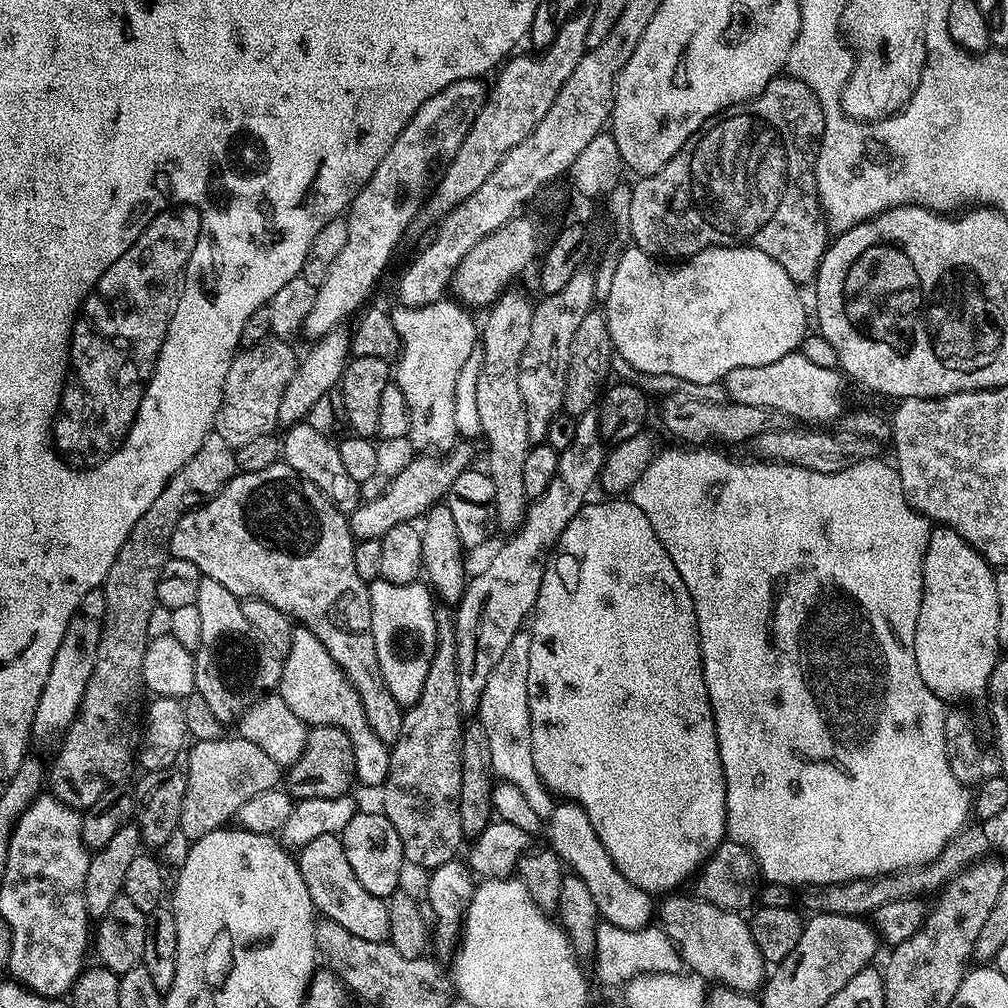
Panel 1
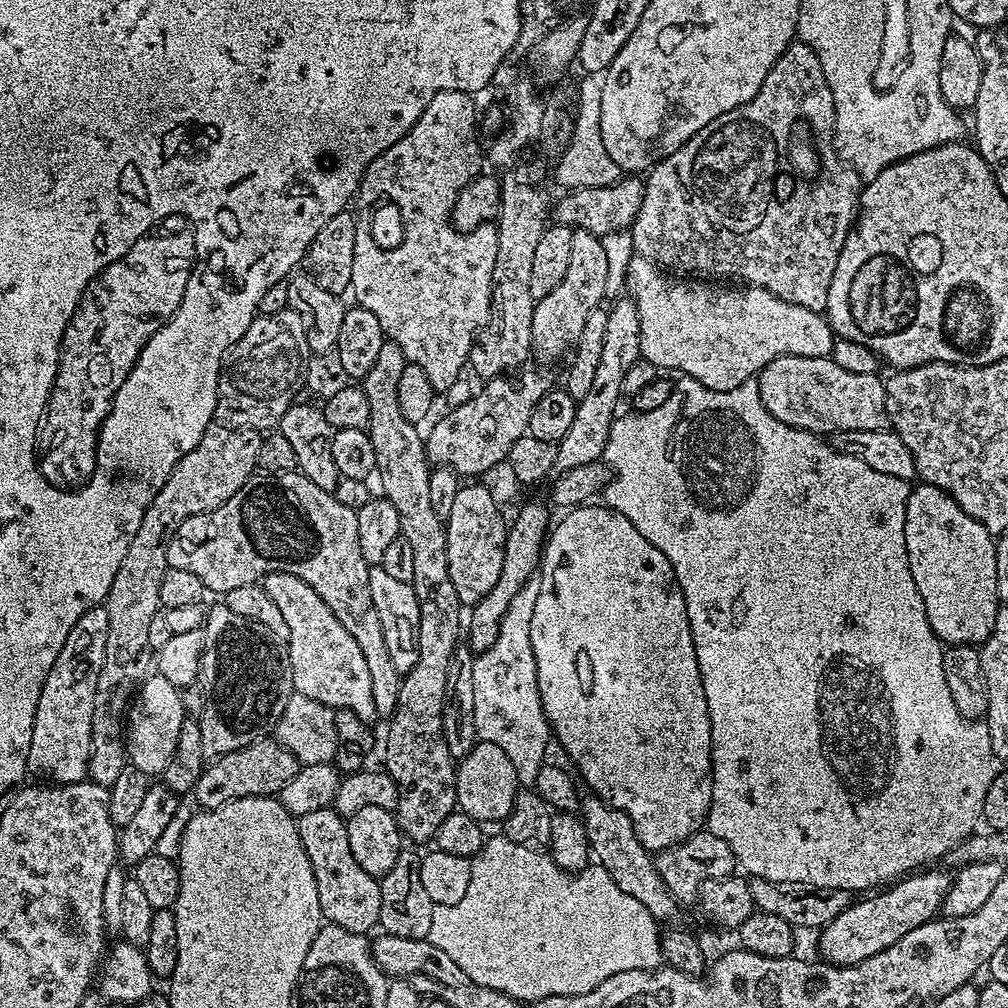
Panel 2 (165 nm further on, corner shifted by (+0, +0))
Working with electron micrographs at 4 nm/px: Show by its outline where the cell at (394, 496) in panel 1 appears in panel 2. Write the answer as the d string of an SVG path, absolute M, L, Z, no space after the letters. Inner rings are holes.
M524 372L519 373L520 388L516 384L511 384L508 378L497 378L489 380L483 385L484 389L477 391L462 406L448 408L445 416L426 432L426 451L429 465L441 468L452 468L460 478L480 478L483 472L491 470L495 464L503 465L508 459L510 450L518 438L526 435L530 414L534 414L534 406L541 398L550 391L548 376L544 372Z

